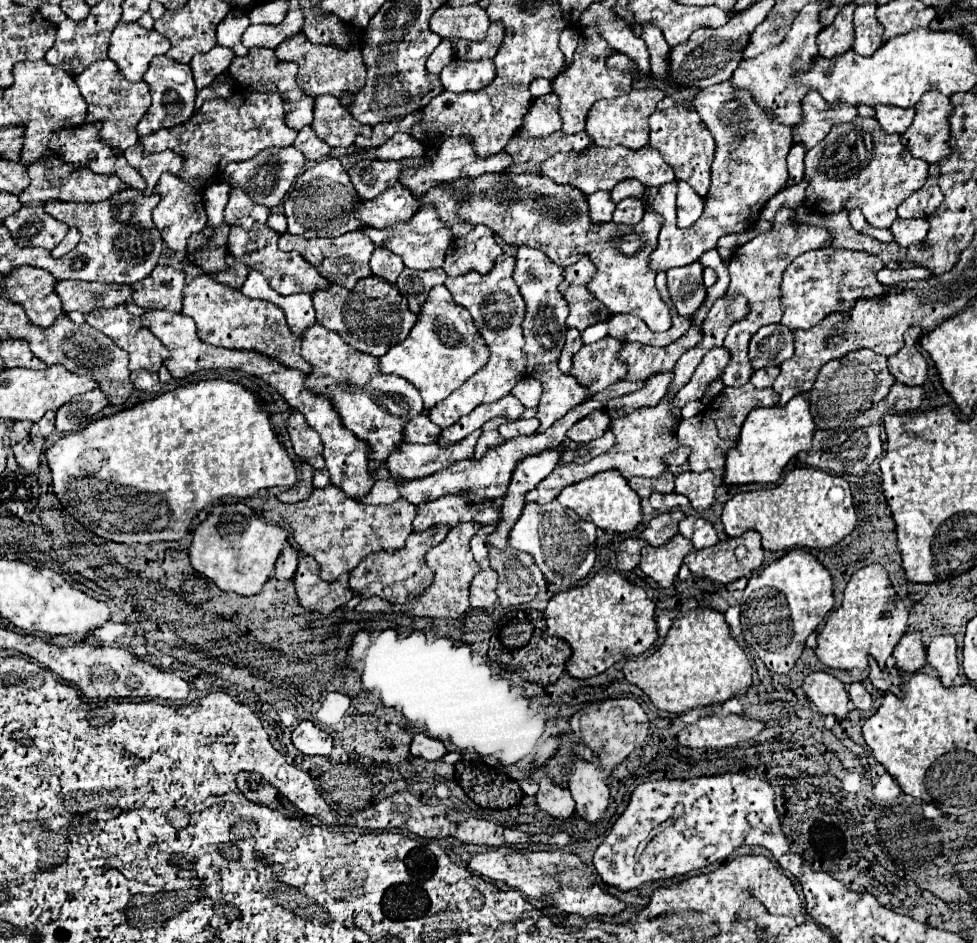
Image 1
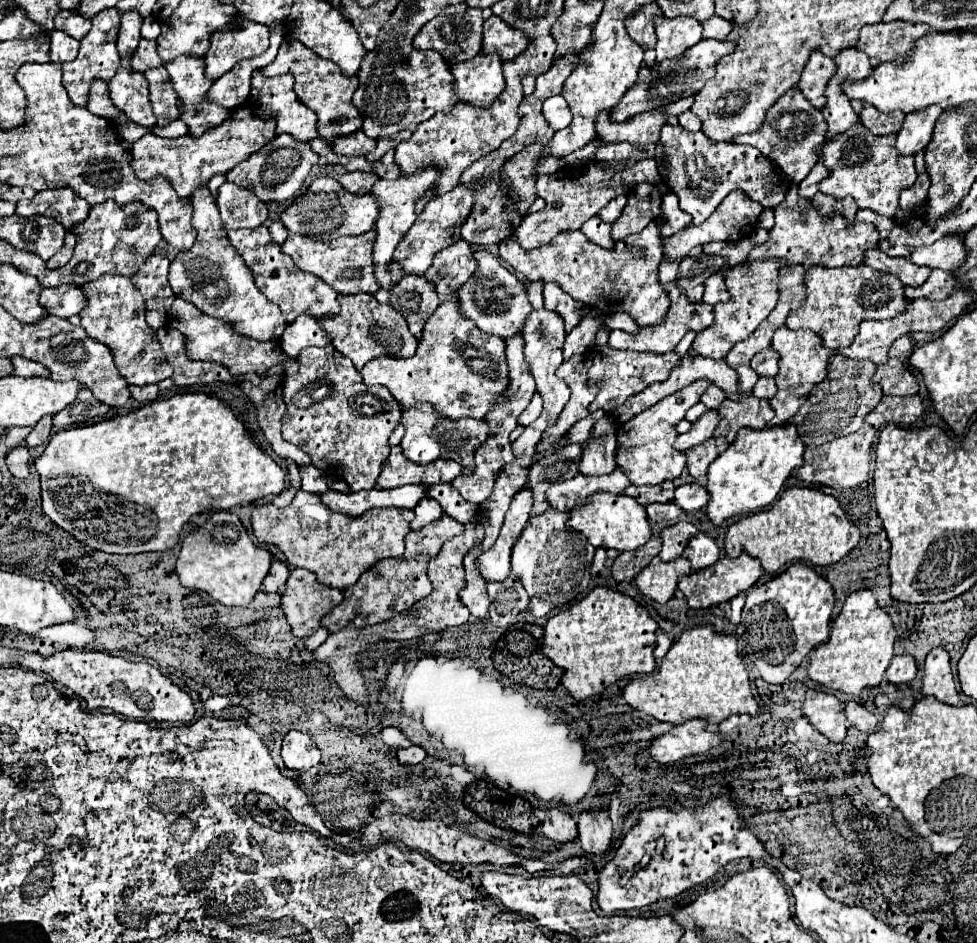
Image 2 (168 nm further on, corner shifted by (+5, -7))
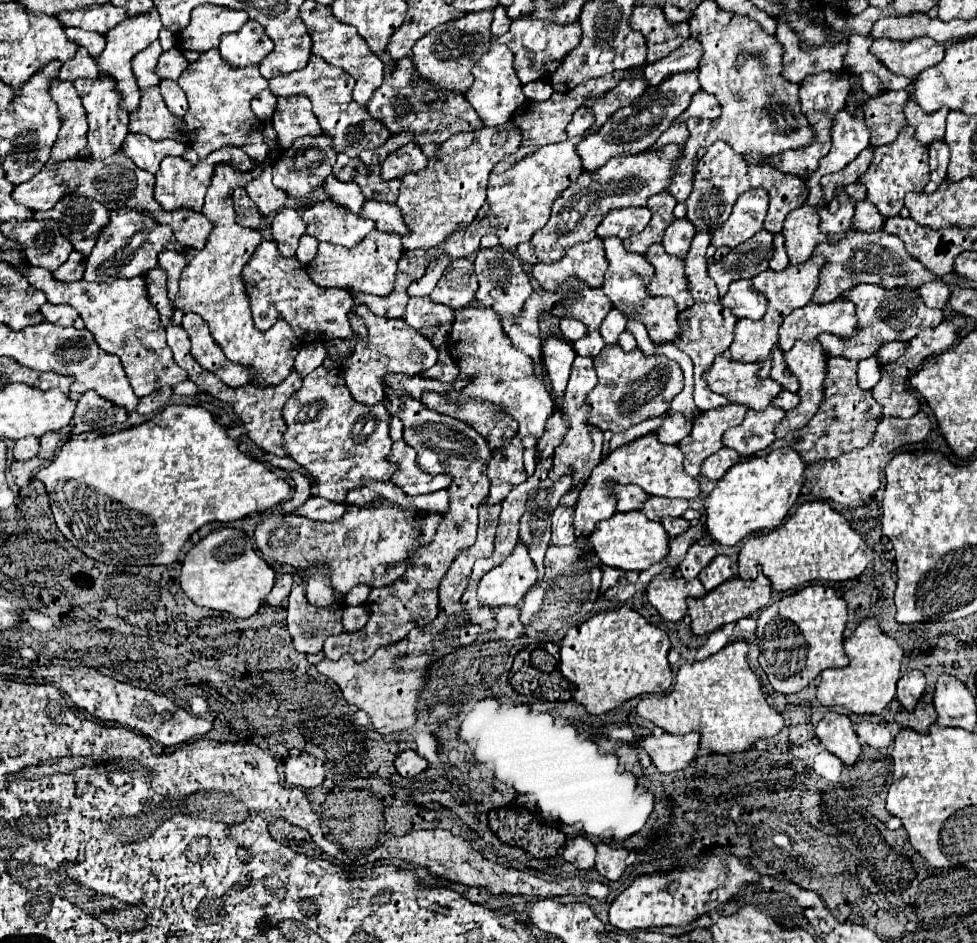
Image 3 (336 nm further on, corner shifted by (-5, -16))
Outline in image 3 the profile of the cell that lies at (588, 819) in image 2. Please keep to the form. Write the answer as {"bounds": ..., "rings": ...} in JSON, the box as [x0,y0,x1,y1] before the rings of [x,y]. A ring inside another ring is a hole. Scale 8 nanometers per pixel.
{"bounds":[595,844,629,882],"rings":[[[599,844],[595,868],[603,878],[615,882],[623,876],[625,868],[627,868],[627,856],[629,856],[627,850],[613,850],[613,848],[609,848],[609,844]]]}

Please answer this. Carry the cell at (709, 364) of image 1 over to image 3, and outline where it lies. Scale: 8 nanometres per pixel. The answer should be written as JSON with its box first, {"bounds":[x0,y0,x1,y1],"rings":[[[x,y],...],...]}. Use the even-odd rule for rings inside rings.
{"bounds":[575,434,701,538],"rings":[[[645,434],[617,450],[613,450],[597,468],[593,468],[589,482],[579,494],[577,506],[575,506],[575,536],[577,538],[589,538],[595,524],[611,518],[617,512],[617,498],[609,494],[607,488],[613,488],[617,484],[637,484],[651,496],[663,496],[663,498],[683,498],[683,500],[695,500],[701,492],[699,482],[695,478],[689,478],[683,470],[683,452],[677,446],[665,446],[657,440],[655,434]]]}

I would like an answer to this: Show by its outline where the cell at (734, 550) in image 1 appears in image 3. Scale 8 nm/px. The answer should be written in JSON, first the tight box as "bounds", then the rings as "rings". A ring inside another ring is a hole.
{"bounds":[687,574,771,636],"rings":[[[759,574],[757,580],[741,580],[741,578],[727,580],[725,584],[717,586],[717,590],[707,592],[707,596],[687,600],[689,616],[691,616],[691,630],[697,636],[709,634],[729,622],[737,622],[745,616],[753,616],[755,612],[767,608],[769,600],[771,600],[771,584],[769,584],[769,578],[765,578],[763,574]]]}

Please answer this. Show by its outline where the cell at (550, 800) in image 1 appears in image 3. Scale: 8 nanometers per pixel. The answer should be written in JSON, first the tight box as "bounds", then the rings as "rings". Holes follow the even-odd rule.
{"bounds":[563,836,595,872],"rings":[[[585,836],[573,838],[563,850],[563,858],[571,862],[575,868],[589,872],[595,868],[595,846]]]}

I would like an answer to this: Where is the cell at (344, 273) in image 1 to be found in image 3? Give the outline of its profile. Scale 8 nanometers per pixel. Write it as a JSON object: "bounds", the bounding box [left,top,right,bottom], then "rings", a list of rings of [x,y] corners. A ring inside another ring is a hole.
{"bounds":[307,230,403,296],"rings":[[[373,230],[353,248],[343,248],[343,246],[333,246],[333,244],[321,242],[317,258],[307,266],[307,272],[309,272],[309,278],[317,286],[323,286],[323,288],[337,286],[337,288],[345,288],[345,290],[387,296],[395,284],[397,260],[401,258],[401,252],[403,252],[401,236]]]}

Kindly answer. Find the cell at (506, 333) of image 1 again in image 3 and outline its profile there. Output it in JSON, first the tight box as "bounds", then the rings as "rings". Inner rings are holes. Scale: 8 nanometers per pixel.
{"bounds":[475,250,533,318],"rings":[[[479,250],[475,258],[475,274],[479,278],[479,290],[477,290],[477,302],[485,308],[495,310],[501,318],[505,316],[517,316],[525,304],[525,300],[531,296],[533,286],[529,272],[525,270],[525,264],[507,250]]]}

